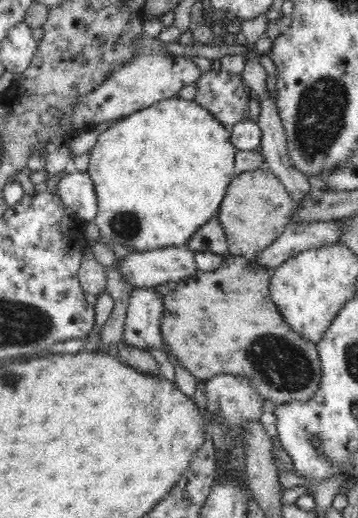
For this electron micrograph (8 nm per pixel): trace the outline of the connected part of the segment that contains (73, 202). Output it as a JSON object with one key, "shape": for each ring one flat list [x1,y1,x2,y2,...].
{"shape":[[69,170,59,181,58,195,82,223,93,221,98,214,98,199,89,173]]}

